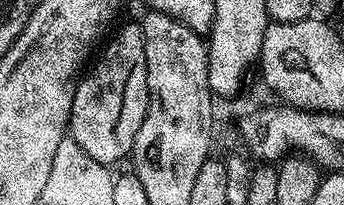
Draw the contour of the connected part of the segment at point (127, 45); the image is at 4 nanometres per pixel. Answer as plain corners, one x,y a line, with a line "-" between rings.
139,22
128,23
125,27
115,28
116,36
103,44
104,52
92,67
92,72
76,84
74,105
70,120
70,138
82,147
95,161
115,165
119,159
127,160
132,154
134,137
146,117
148,108
148,74
146,73
146,53
144,52
144,28

